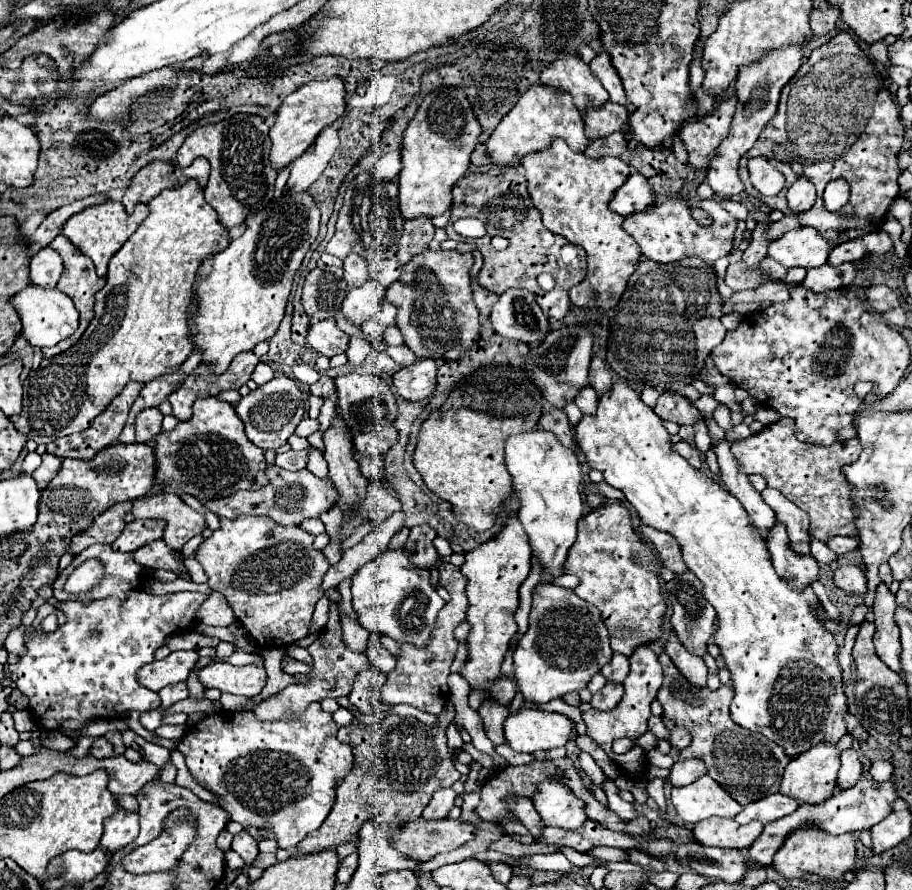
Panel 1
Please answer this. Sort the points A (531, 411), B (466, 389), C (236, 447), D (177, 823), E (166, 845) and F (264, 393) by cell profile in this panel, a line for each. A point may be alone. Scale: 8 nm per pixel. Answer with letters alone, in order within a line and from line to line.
A B
C
D E
F

